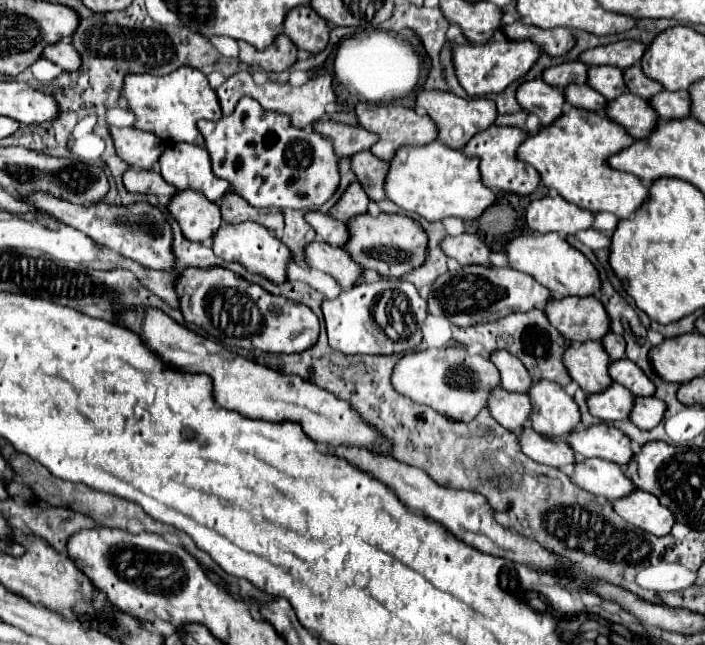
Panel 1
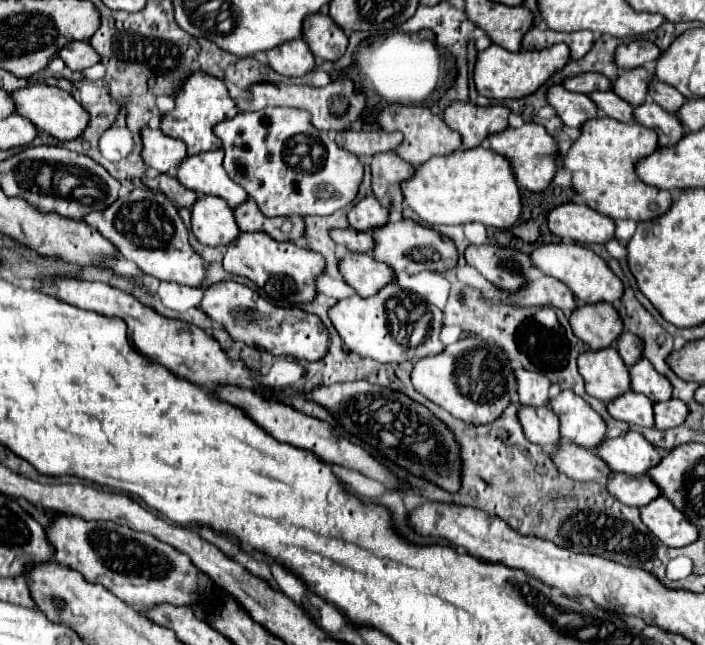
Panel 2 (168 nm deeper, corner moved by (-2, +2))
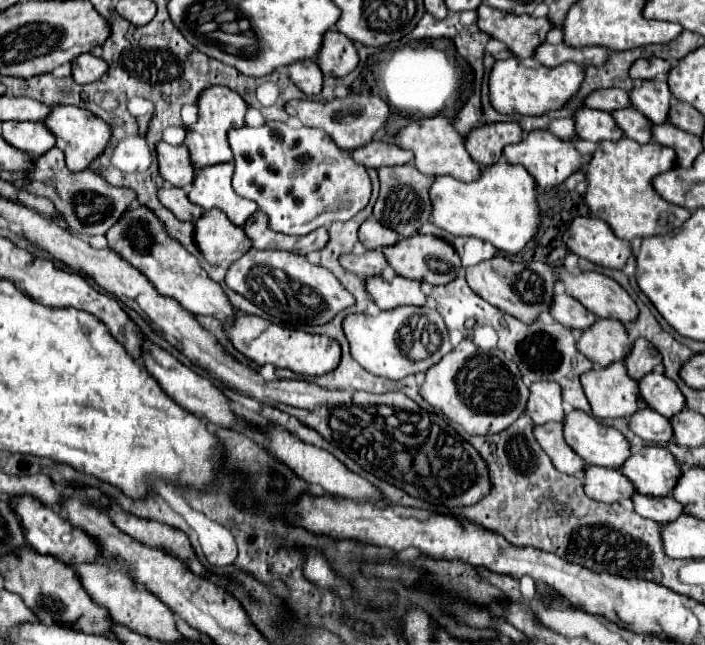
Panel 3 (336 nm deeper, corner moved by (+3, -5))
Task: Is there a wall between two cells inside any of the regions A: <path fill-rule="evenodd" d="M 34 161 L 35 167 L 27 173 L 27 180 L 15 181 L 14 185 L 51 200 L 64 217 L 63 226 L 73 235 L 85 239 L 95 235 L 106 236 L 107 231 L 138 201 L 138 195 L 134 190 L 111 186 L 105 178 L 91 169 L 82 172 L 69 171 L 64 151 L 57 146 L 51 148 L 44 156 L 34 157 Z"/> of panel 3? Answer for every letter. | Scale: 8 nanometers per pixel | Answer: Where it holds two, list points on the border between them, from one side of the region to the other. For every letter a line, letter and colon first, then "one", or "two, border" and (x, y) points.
A: one

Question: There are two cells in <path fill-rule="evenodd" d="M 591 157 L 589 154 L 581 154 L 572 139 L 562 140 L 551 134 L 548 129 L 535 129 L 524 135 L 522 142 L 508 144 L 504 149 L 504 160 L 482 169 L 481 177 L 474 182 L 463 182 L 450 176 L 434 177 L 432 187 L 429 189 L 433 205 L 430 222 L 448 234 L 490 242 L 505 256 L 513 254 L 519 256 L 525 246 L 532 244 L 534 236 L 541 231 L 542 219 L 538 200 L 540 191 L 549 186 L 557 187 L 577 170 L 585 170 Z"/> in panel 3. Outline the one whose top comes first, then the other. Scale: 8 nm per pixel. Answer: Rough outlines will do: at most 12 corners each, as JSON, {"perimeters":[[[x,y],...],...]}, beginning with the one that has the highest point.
{"perimeters":[[[548,129],[508,144],[504,160],[525,167],[538,191],[563,184],[592,155]],[[506,160],[436,176],[432,224],[519,256],[541,231],[538,184]]]}

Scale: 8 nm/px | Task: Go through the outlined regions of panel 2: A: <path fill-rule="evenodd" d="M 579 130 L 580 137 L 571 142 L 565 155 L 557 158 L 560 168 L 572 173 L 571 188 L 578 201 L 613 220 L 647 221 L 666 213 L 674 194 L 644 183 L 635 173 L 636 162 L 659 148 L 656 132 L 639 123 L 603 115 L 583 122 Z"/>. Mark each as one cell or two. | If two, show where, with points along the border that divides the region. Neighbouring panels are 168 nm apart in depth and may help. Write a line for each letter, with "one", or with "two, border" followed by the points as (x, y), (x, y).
A: one

